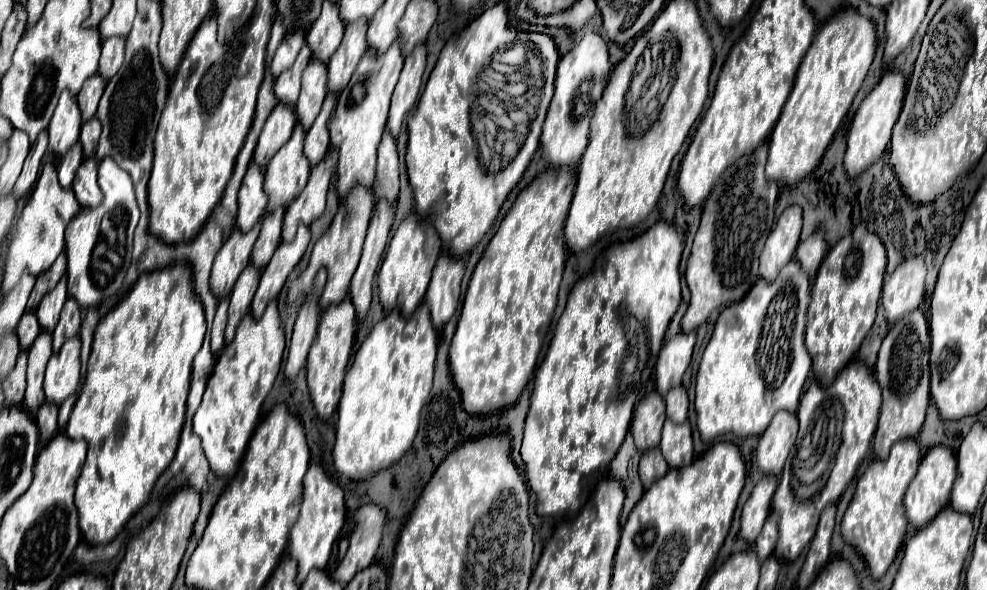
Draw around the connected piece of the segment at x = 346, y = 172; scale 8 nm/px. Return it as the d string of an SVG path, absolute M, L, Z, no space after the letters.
M395 39L393 45L383 55L379 55L375 49L367 49L359 61L349 85L339 95L333 121L329 123L331 145L339 153L339 165L337 165L339 197L345 197L349 193L349 189L357 183L367 185L367 187L373 185L377 145L381 141L381 133L387 123L389 101L391 101L391 93L395 89L395 83L399 79L401 67L403 67L403 55L399 49L399 39Z

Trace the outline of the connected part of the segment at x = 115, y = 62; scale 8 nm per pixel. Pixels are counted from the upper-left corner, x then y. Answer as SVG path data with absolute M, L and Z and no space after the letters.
M107 37L103 39L103 51L99 59L99 73L109 79L117 73L125 55L125 39L123 37Z

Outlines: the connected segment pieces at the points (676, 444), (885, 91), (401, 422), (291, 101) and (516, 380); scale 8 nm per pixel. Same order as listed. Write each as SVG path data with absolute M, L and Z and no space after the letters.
M667 419L659 447L671 469L681 469L681 465L689 465L693 461L693 439L689 421L677 425Z
M887 69L881 81L875 85L875 89L863 99L861 107L857 109L849 137L847 137L847 153L845 153L845 171L849 177L857 177L863 173L871 163L875 163L887 149L887 143L891 139L891 129L901 113L903 107L903 97L905 97L905 85L907 79L903 77L901 71L897 69Z
M421 303L411 321L415 321L415 329L411 335L405 335L405 327L409 319L401 315L399 309L387 313L369 333L369 336L359 351L355 353L353 365L349 367L343 383L343 397L337 407L337 441L333 447L333 461L335 469L351 481L361 481L371 477L373 473L397 463L407 449L411 447L417 427L421 409L429 397L431 383L433 383L433 365L435 365L435 351L437 351L437 333L429 317L427 303Z
M305 45L301 49L301 53L297 55L295 63L277 77L277 81L275 81L275 93L277 93L279 103L287 103L287 105L295 105L297 103L301 73L307 67L309 59L311 59L311 49Z
M571 167L537 175L517 195L473 271L449 349L453 381L461 389L463 407L473 415L513 405L537 365L565 267L563 225L575 177Z

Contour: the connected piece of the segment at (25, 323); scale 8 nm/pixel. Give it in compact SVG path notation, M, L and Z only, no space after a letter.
M25 313L17 325L17 337L19 337L19 343L21 343L21 349L29 349L29 345L35 341L37 333L41 331L41 325L35 317L35 313Z

